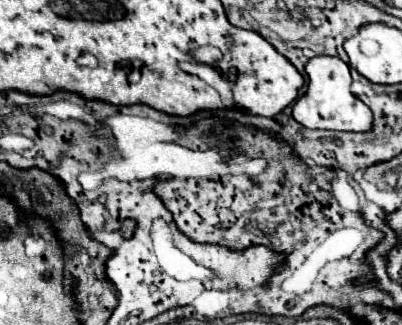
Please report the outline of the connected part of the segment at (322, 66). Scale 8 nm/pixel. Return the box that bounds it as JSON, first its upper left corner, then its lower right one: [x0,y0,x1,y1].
[293,57,373,131]

